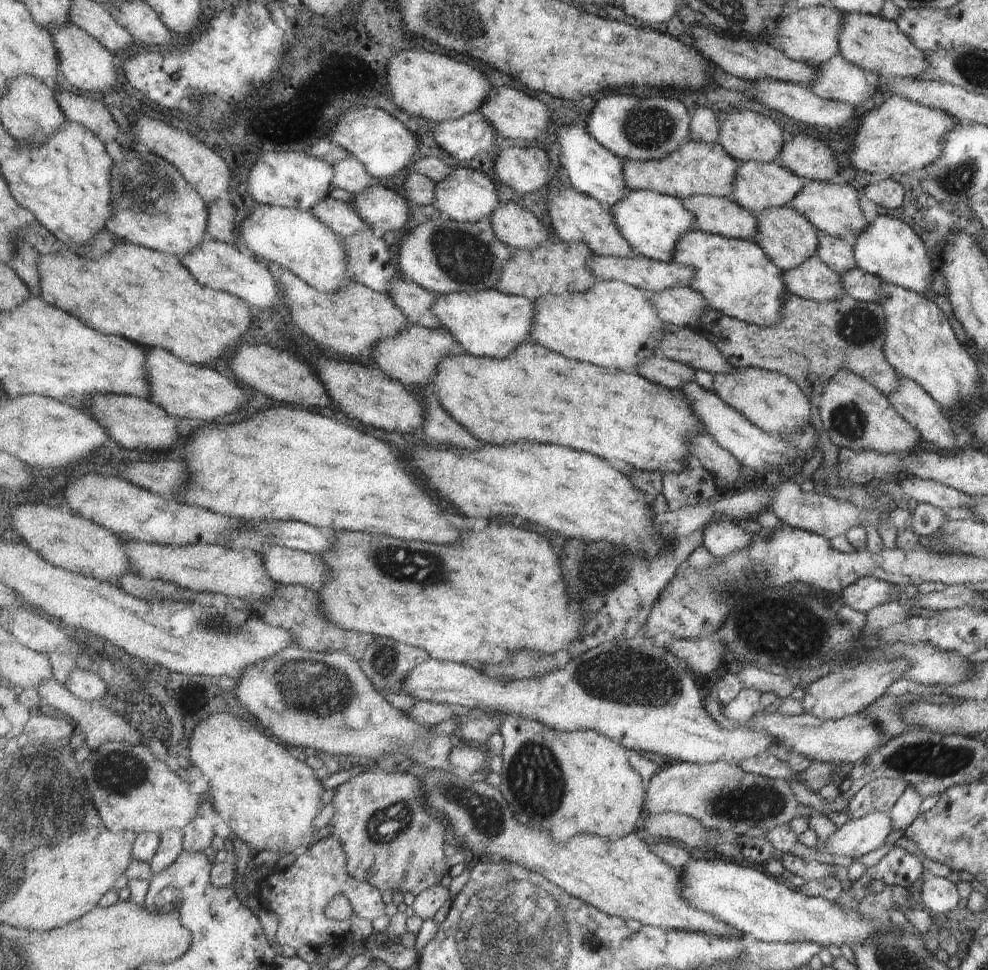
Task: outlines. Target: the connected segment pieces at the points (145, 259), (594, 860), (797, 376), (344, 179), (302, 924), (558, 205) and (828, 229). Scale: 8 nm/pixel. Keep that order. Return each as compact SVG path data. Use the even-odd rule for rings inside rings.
M133 243L117 244L109 254L95 256L61 256L60 253L41 255L38 260L40 274L40 298L46 303L65 309L87 326L106 335L123 334L125 338L145 347L165 348L183 362L213 364L221 362L225 348L239 344L241 334L253 322L257 312L242 298L211 287L203 286L191 271L172 254L167 254Z
M429 768L422 782L425 784L426 806L442 812L447 817L451 841L470 853L474 861L499 856L505 861L545 875L552 883L566 890L570 895L583 899L583 902L596 906L607 914L623 917L625 920L635 919L643 925L688 930L692 933L705 933L716 937L741 939L743 936L713 915L687 903L682 897L682 882L685 880L683 880L681 870L669 866L635 832L618 839L606 839L593 833L581 833L567 842L558 843L550 832L532 829L521 824L500 789L490 786L485 781L472 781L467 775L461 773Z
M788 293L782 298L780 314L783 317L774 325L761 327L741 322L721 314L718 310L707 308L702 310L698 318L698 325L692 330L715 346L731 368L749 367L785 375L802 390L808 400L812 398L816 401L819 398L824 384L826 385L828 378L837 369L860 376L885 396L896 387L898 379L894 369L888 365L882 353L884 315L876 302L856 301L843 295L840 299L820 303Z
M349 157L337 164L334 164L334 175L332 188L342 188L347 192L352 192L354 196L363 192L371 185L379 184L364 164L355 157Z
M333 835L317 841L311 848L297 854L296 860L289 868L271 873L261 887L260 894L279 922L275 941L297 950L307 945L314 949L344 945L351 932L350 921L334 920L325 914L325 908L335 896L346 896L352 906L353 915L369 922L385 914L381 891L371 883L361 882L349 874L345 849L341 841Z
M555 184L550 189L546 206L549 208L548 216L551 218L557 239L583 243L590 246L595 255L604 257L632 257L637 254L618 229L611 209L605 207L599 199L580 192L571 185Z
M806 180L799 192L795 193L795 196L788 202L787 207L800 212L817 231L840 238L851 247L856 234L866 229L867 226L867 222L859 209L859 196L849 184Z

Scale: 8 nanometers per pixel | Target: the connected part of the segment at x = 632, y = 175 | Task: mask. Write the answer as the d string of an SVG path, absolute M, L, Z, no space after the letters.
M687 141L685 145L661 160L625 160L625 182L629 190L649 189L680 199L686 199L691 195L727 197L733 192L733 182L738 168L736 162L737 160L732 159L718 142Z

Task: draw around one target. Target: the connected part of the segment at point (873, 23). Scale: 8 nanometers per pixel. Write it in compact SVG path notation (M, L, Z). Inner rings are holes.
M841 13L840 17L842 25L836 38L836 48L847 62L877 77L921 78L927 66L925 54L895 26L893 21L879 15L863 13Z

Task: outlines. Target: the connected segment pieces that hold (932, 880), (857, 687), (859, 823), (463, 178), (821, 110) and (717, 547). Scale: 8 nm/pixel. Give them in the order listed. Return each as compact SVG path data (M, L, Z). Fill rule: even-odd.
M925 875L921 885L923 909L931 912L949 912L957 909L958 895L955 884L948 878Z
M875 659L874 661L862 661L855 666L845 666L836 672L827 673L804 688L804 696L801 700L803 710L808 715L822 721L856 715L876 698L883 695L887 687L890 687L895 681L903 679L910 667L909 664L907 659Z
M871 811L860 819L847 821L841 828L836 829L826 843L817 842L815 847L827 854L856 859L882 846L890 830L892 824L888 814Z
M454 166L444 181L436 184L434 208L438 215L449 217L456 221L476 223L484 218L490 218L498 206L499 196L493 186L493 180L483 171Z
M760 78L748 82L751 84L752 91L744 94L745 96L763 104L769 110L775 110L775 112L789 116L795 122L803 122L803 124L811 124L811 126L837 128L837 126L843 126L845 122L853 121L851 119L852 105L819 98L799 83L781 82L770 78Z
M727 518L710 520L701 532L702 545L709 554L722 559L727 553L741 550L750 543L747 534Z

